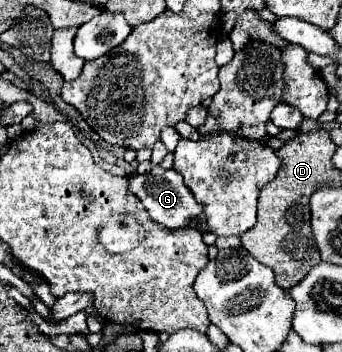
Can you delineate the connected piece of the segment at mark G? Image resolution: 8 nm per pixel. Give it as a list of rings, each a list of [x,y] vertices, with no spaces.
[[[155,165],[151,169],[151,173],[147,175],[133,175],[129,179],[129,191],[139,197],[139,201],[143,203],[143,207],[149,211],[151,219],[159,225],[165,225],[167,229],[179,229],[179,227],[197,227],[201,231],[205,231],[205,227],[201,223],[197,223],[197,215],[201,213],[201,205],[197,205],[197,201],[193,201],[195,197],[191,195],[191,191],[183,185],[183,177],[179,177],[177,171],[173,169],[163,169],[159,165]]]

